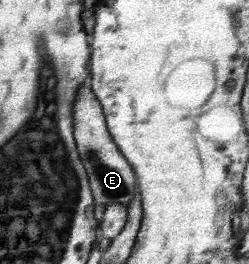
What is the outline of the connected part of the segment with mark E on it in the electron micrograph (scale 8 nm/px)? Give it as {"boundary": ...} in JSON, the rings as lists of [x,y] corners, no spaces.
{"boundary":[[[81,84],[73,102],[73,136],[79,158],[87,173],[94,205],[121,204],[128,206],[138,194],[133,167],[127,162],[118,144],[109,133],[102,104],[95,98],[89,84]]]}

